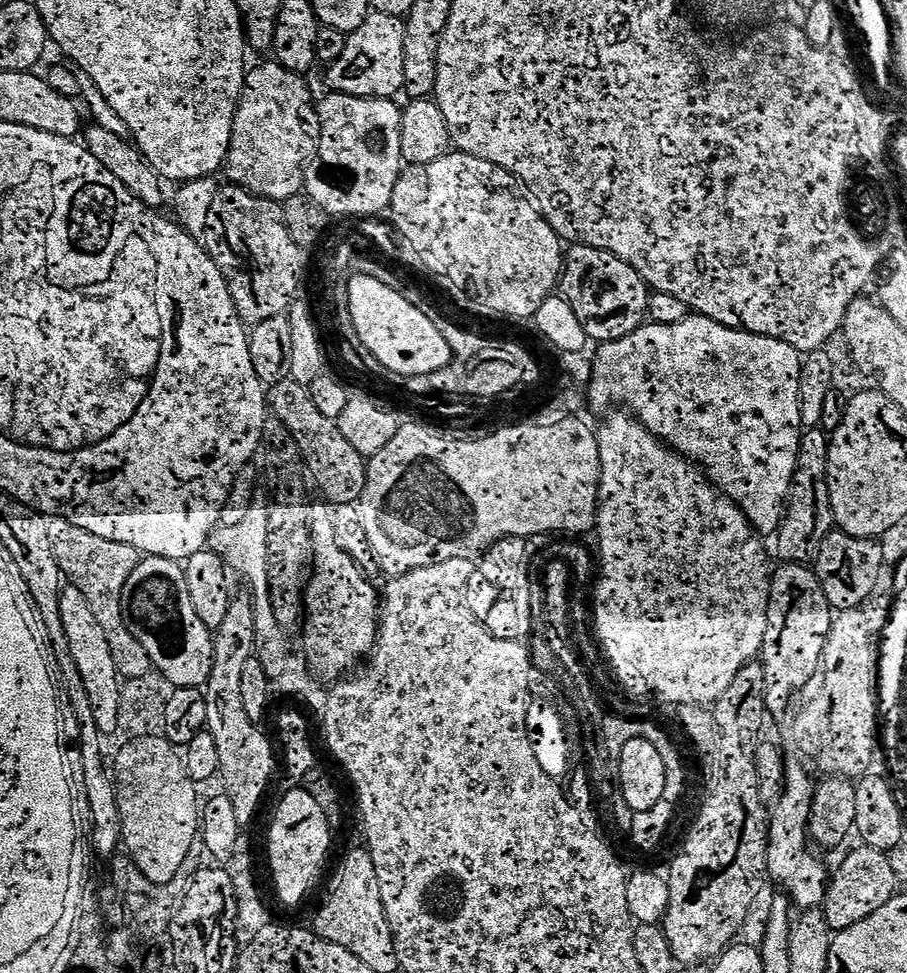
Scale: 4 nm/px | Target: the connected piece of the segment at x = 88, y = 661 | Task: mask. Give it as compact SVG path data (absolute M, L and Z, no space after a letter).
M66 586L60 595L60 605L62 606L62 630L66 634L66 642L70 642L70 655L78 666L78 674L82 674L86 694L90 694L90 706L94 706L98 732L105 737L117 734L121 731L118 718L122 672L114 662L110 633L102 626L102 622L98 622L98 618L94 618L94 610L90 610L90 602L86 602L86 594L82 594L82 590Z

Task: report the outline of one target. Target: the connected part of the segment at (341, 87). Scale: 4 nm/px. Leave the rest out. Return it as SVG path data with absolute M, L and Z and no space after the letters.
M369 11L368 18L364 24L345 39L344 50L338 62L334 62L327 69L328 84L333 93L340 92L342 95L362 96L370 99L391 100L399 97L404 89L403 58L405 21L398 16L382 14L381 12Z

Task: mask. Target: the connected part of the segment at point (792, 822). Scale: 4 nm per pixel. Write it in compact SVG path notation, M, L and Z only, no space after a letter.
M789 763L785 767L784 792L781 798L770 812L770 823L768 825L768 870L767 875L772 876L781 884L779 886L791 903L800 910L816 910L824 903L825 896L828 895L830 883L830 872L824 869L824 864L808 849L810 845L808 820L811 818L811 808L814 795L816 795L817 785L808 777L808 772L800 764Z

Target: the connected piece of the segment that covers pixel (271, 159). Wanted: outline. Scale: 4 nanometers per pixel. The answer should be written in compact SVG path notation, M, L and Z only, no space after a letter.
M275 62L253 72L251 69L245 75L226 161L226 173L233 185L277 202L285 202L302 192L306 184L304 167L316 148L308 120L317 119L312 92L304 80L307 79L301 73L286 70Z

